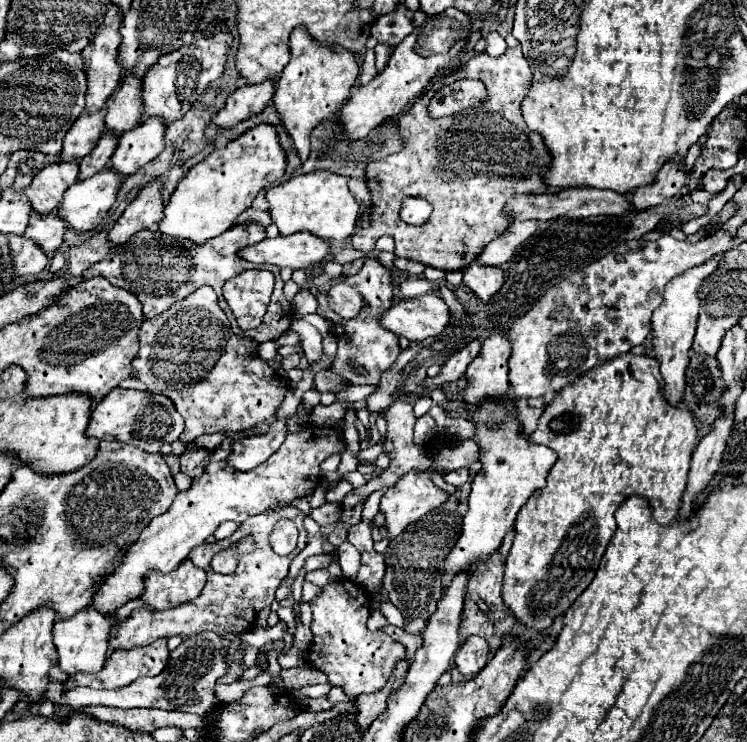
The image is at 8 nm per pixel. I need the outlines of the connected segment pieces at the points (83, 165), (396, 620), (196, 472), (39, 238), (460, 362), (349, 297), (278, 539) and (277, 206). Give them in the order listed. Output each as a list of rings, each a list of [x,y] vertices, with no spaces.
[[[104,134],[104,136],[100,138],[100,142],[96,144],[96,148],[94,148],[88,156],[84,156],[84,158],[80,160],[78,180],[86,180],[86,178],[98,174],[100,170],[104,170],[104,168],[108,166],[108,162],[110,162],[110,156],[112,156],[114,150],[116,150],[116,144],[118,144],[116,136]]]
[[[388,598],[380,602],[380,610],[382,610],[382,614],[386,616],[388,624],[396,624],[396,626],[404,626],[404,618],[400,616],[400,610],[398,610],[396,606],[392,606]]]
[[[192,448],[186,454],[180,456],[180,472],[188,474],[190,478],[196,478],[204,472],[204,466],[208,464],[210,450],[204,448]]]
[[[52,212],[52,216],[30,216],[28,228],[24,230],[22,236],[32,240],[38,248],[42,248],[50,256],[60,248],[64,232],[66,232],[64,220],[60,220],[60,216]]]
[[[470,342],[466,348],[458,350],[454,356],[448,358],[448,362],[442,366],[440,370],[440,382],[446,384],[446,382],[454,382],[458,378],[462,378],[466,374],[466,368],[468,364],[476,358],[476,354],[480,352],[480,342]]]
[[[338,282],[328,290],[330,308],[344,320],[356,318],[360,314],[360,308],[364,306],[364,302],[366,300],[362,298],[362,294],[344,282]]]
[[[280,520],[280,524],[276,524],[272,532],[272,548],[280,554],[288,554],[292,552],[292,548],[296,548],[296,538],[298,538],[296,526],[290,520]]]
[[[316,170],[310,174],[294,176],[284,184],[278,184],[266,192],[268,212],[282,236],[296,232],[310,232],[322,240],[346,240],[354,234],[360,204],[348,190],[348,178],[332,174],[328,170]]]

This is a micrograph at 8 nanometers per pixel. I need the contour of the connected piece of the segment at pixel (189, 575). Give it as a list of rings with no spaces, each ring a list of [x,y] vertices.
[[[184,560],[168,576],[150,572],[146,576],[146,590],[140,600],[150,604],[154,610],[168,610],[194,600],[202,592],[204,584],[206,572],[202,568],[196,568],[190,560]]]

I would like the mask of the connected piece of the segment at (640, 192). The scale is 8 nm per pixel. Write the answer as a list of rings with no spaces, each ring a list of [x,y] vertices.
[[[668,162],[656,176],[654,184],[642,186],[632,194],[632,206],[636,212],[658,208],[670,198],[678,196],[686,186],[688,174],[682,172],[682,162]]]

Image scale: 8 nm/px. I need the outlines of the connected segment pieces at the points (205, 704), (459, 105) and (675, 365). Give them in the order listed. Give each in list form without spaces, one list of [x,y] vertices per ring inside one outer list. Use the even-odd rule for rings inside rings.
[[[200,632],[196,638],[188,636],[176,650],[170,652],[168,664],[162,674],[154,678],[138,678],[128,688],[118,690],[90,690],[90,688],[74,688],[64,690],[62,682],[50,682],[44,698],[54,704],[64,704],[70,708],[80,706],[114,706],[114,708],[162,708],[162,710],[180,710],[198,716],[210,714],[218,706],[218,698],[214,694],[216,680],[228,672],[228,664],[222,654],[222,638],[214,632]]]
[[[458,80],[450,84],[448,90],[436,92],[436,96],[430,102],[430,116],[452,116],[456,112],[462,112],[466,108],[472,108],[472,104],[480,104],[486,98],[484,84],[478,80]]]
[[[722,256],[710,258],[706,264],[696,266],[682,276],[676,276],[674,280],[668,282],[666,292],[664,292],[664,302],[656,312],[652,314],[652,348],[654,348],[654,358],[660,362],[660,374],[664,378],[664,398],[668,404],[680,404],[682,394],[684,394],[684,372],[690,360],[690,348],[692,348],[692,338],[696,330],[696,318],[698,318],[698,288],[702,286],[702,280],[712,274],[718,266]]]

